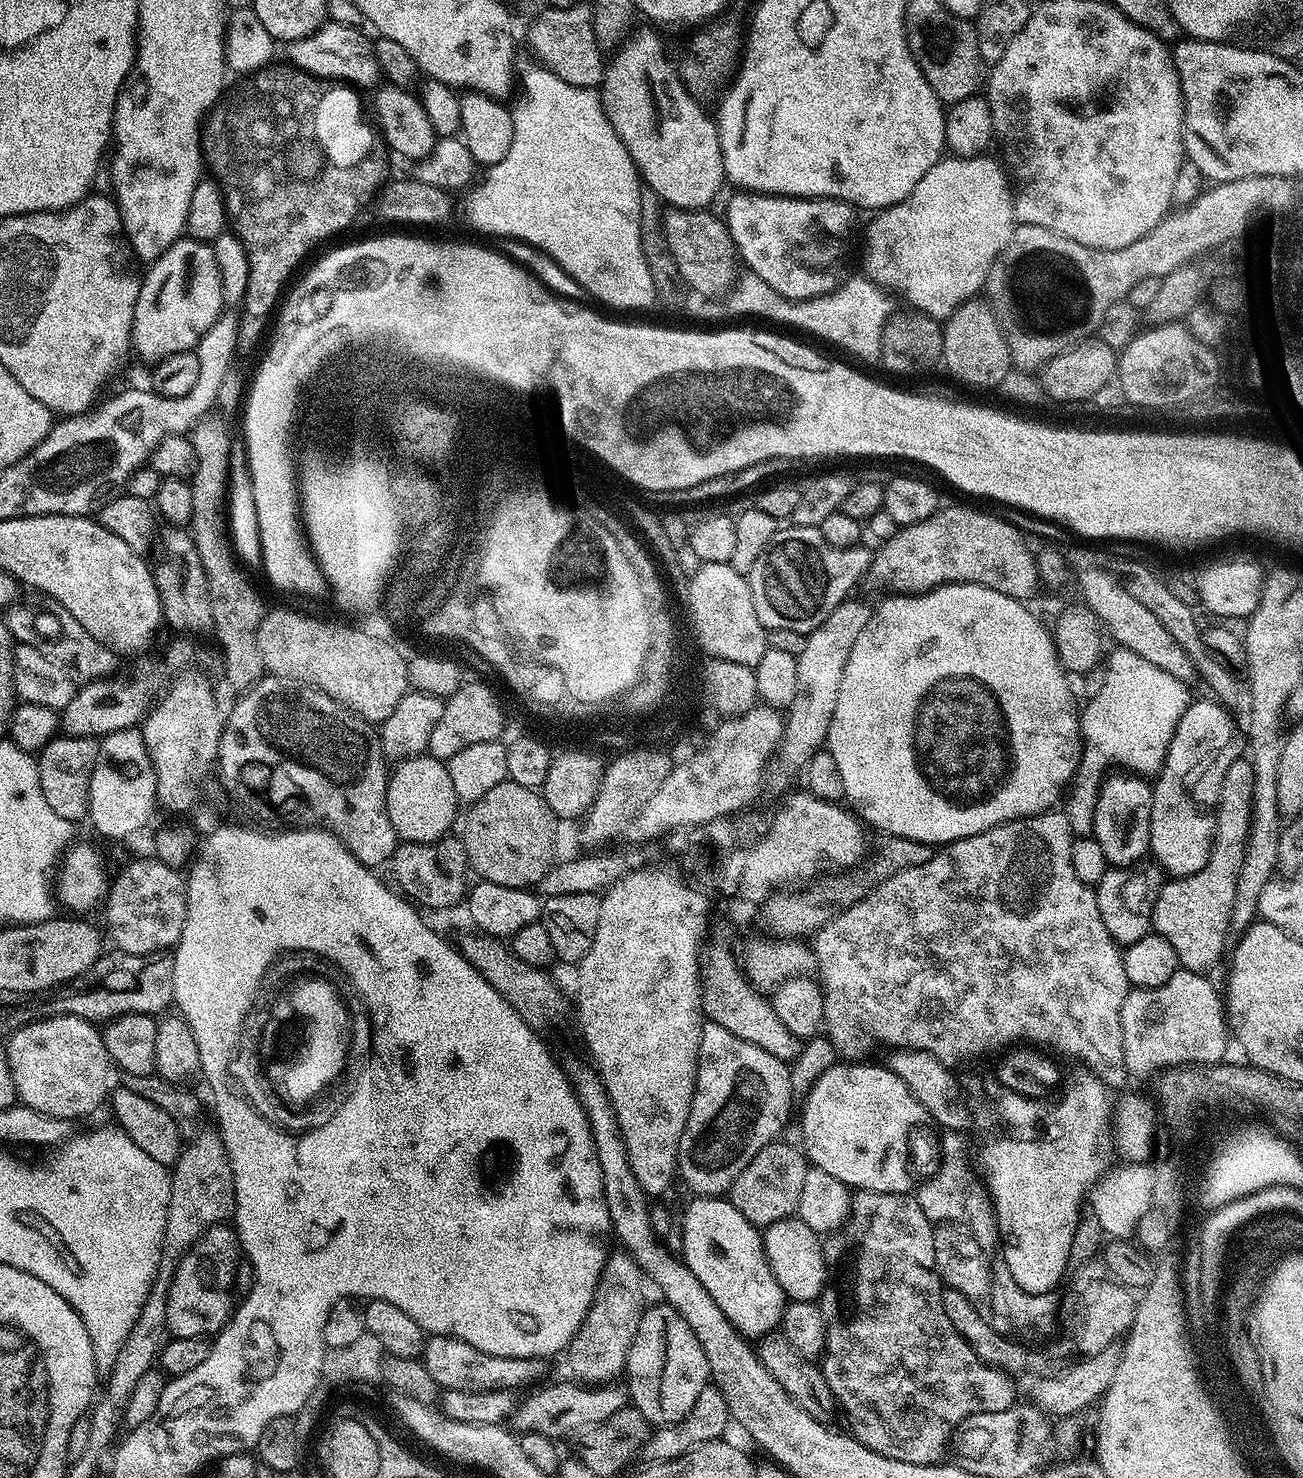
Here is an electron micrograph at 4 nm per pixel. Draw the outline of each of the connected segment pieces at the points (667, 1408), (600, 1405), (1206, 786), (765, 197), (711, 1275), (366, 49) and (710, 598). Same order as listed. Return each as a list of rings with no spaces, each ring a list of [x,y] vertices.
[[[657,1302],[656,1305],[645,1307],[642,1314],[642,1322],[638,1322],[638,1334],[634,1334],[630,1354],[628,1355],[628,1367],[626,1369],[626,1392],[630,1397],[631,1407],[637,1408],[653,1426],[667,1426],[677,1424],[698,1402],[698,1394],[702,1394],[704,1388],[709,1387],[710,1373],[706,1354],[702,1354],[702,1346],[698,1346],[698,1338],[694,1338],[694,1330],[686,1326],[686,1318],[674,1311],[669,1304]]]
[[[571,1383],[550,1384],[534,1393],[529,1400],[523,1403],[521,1401],[510,1417],[511,1427],[520,1434],[537,1432],[543,1436],[561,1438],[560,1436],[568,1436],[571,1432],[583,1433],[597,1425],[605,1424],[614,1414],[618,1414],[626,1407],[626,1392],[623,1387]]]
[[[1193,699],[1182,718],[1178,718],[1164,764],[1152,784],[1150,856],[1172,878],[1198,874],[1198,870],[1206,866],[1212,849],[1212,835],[1216,832],[1216,803],[1222,790],[1222,778],[1226,778],[1226,770],[1230,770],[1235,760],[1242,756],[1242,736],[1236,733],[1236,724],[1227,713],[1229,711],[1219,700],[1207,699]]]
[[[733,191],[722,219],[736,244],[739,259],[748,263],[748,272],[766,282],[786,300],[814,300],[829,296],[846,279],[848,255],[852,252],[852,235],[856,232],[857,209],[845,200],[827,200],[824,196],[771,196],[765,192]]]
[[[696,1198],[684,1212],[684,1265],[706,1286],[718,1310],[745,1338],[763,1338],[775,1333],[784,1317],[786,1297],[768,1265],[764,1237],[727,1198]]]
[[[325,22],[308,36],[287,45],[291,67],[309,72],[325,82],[343,82],[360,90],[371,89],[380,76],[380,67],[372,53],[372,44],[364,41],[364,34],[358,28]]]
[[[731,563],[701,564],[693,578],[692,606],[703,636],[703,648],[711,649],[720,660],[742,662],[755,670],[768,649],[768,632],[758,622],[747,575],[734,570]]]

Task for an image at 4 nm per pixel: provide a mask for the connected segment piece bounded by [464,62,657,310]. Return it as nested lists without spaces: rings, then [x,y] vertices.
[[[531,62],[524,69],[519,69],[518,84],[524,89],[520,92],[520,97],[516,100],[516,105],[511,105],[513,116],[513,142],[506,152],[505,157],[500,162],[489,167],[484,172],[484,181],[473,187],[467,193],[468,197],[464,200],[464,216],[468,219],[468,224],[476,232],[485,232],[488,236],[500,236],[509,240],[520,240],[523,243],[534,245],[545,252],[554,262],[560,264],[562,270],[579,286],[585,288],[587,295],[593,300],[601,300],[602,303],[612,303],[616,308],[624,310],[642,310],[650,307],[657,301],[656,290],[650,269],[646,264],[646,258],[642,252],[640,244],[639,224],[640,224],[640,199],[639,186],[642,183],[641,176],[636,169],[636,164],[630,158],[626,146],[618,138],[614,126],[610,126],[610,118],[606,118],[604,113],[604,101],[601,93],[595,88],[575,88],[570,86],[570,82],[562,82],[558,74],[554,74],[539,62]]]

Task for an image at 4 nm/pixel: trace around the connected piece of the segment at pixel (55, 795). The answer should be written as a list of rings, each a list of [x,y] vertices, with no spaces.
[[[58,734],[38,754],[38,782],[42,782],[42,794],[46,803],[54,809],[54,814],[73,822],[88,820],[90,778],[99,753],[99,743],[93,737]]]

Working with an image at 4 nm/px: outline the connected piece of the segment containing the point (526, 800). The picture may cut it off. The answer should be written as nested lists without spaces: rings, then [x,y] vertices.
[[[503,780],[494,790],[482,794],[467,809],[468,817],[464,820],[464,849],[468,855],[468,867],[477,872],[480,880],[498,882],[498,886],[514,886],[515,888],[535,889],[546,878],[552,869],[556,856],[556,815],[550,810],[543,795],[535,788],[518,786],[518,782]]]

